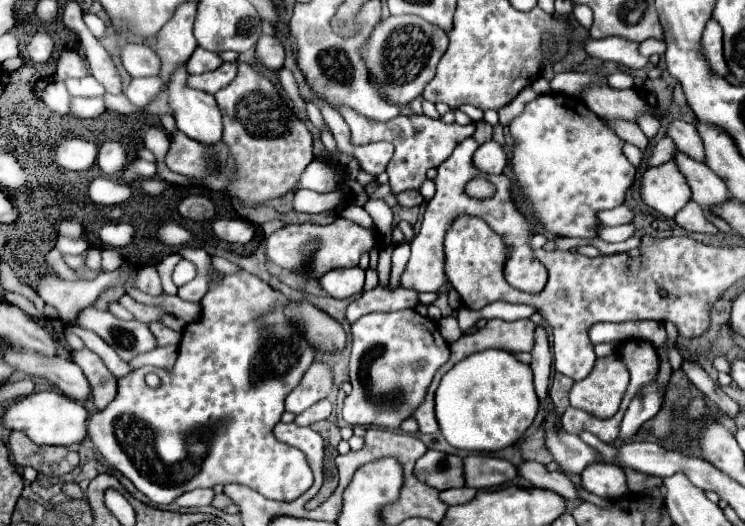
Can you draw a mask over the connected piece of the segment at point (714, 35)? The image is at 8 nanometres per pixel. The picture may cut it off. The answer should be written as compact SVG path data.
M710 20L706 24L704 36L702 36L702 46L708 58L708 64L712 68L714 74L726 76L728 74L728 66L724 62L724 54L722 54L722 28L716 20Z

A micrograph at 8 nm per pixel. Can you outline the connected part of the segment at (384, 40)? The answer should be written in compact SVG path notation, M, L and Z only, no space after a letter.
M406 14L380 20L380 24L376 24L376 28L372 30L368 42L360 48L360 56L382 94L390 102L402 106L410 104L422 94L424 86L434 78L436 64L444 56L446 48L448 36L446 32L442 32L442 28L436 28L416 14Z

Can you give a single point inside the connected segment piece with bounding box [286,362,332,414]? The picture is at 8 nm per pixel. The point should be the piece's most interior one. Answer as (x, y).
(317, 382)

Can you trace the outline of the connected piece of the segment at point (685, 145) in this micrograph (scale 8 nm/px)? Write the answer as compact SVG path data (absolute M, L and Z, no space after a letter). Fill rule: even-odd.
M674 120L668 128L668 136L676 142L678 150L692 156L694 160L704 162L704 144L700 140L700 134L696 132L694 124L682 122L682 120Z

